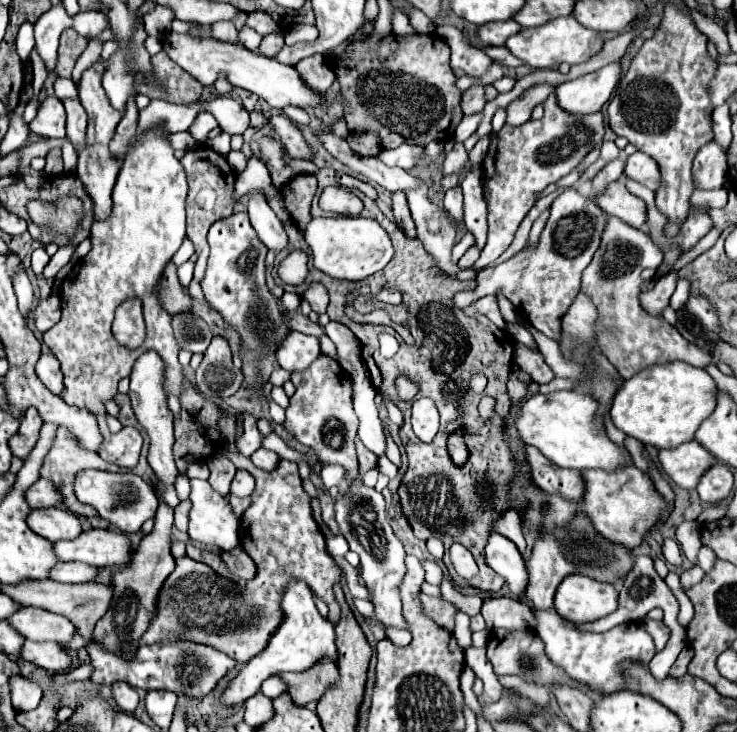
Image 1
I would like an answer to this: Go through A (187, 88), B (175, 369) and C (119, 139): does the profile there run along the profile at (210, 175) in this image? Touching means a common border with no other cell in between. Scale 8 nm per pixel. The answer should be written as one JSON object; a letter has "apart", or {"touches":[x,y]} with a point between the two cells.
{"A":"apart","B":{"touches":[186,196]},"C":"apart"}

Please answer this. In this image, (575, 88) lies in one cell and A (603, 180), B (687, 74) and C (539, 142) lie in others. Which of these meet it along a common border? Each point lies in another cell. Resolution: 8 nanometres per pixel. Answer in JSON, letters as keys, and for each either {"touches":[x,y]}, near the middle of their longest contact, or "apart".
{"A":"apart","B":{"touches":[614,89]},"C":{"touches":[569,112]}}

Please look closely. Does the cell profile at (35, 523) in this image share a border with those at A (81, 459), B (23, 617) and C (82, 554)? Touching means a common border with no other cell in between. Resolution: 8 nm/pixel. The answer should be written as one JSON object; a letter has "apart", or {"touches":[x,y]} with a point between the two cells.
{"A":{"touches":[71,511]},"B":"apart","C":{"touches":[67,538]}}

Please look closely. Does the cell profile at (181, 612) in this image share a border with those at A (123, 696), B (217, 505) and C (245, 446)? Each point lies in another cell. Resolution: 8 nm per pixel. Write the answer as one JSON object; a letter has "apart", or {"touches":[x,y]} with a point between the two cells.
{"A":"apart","B":{"touches":[238,532]},"C":{"touches":[239,452]}}

